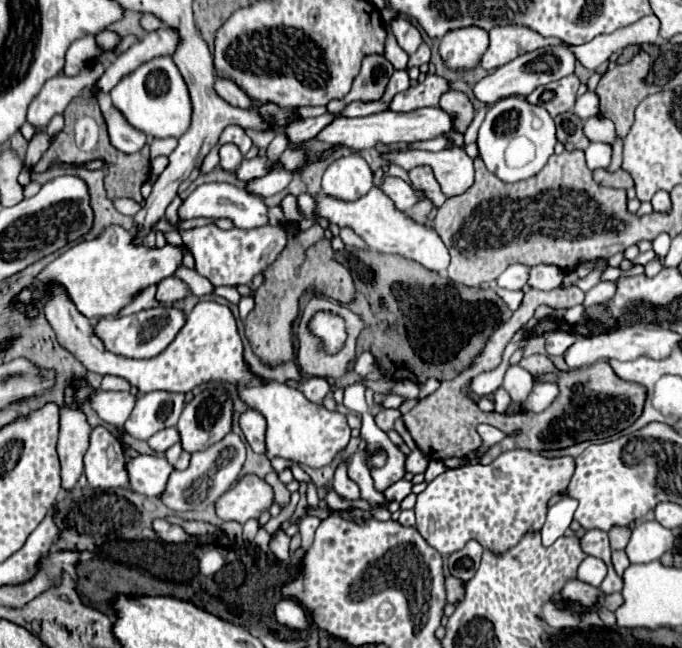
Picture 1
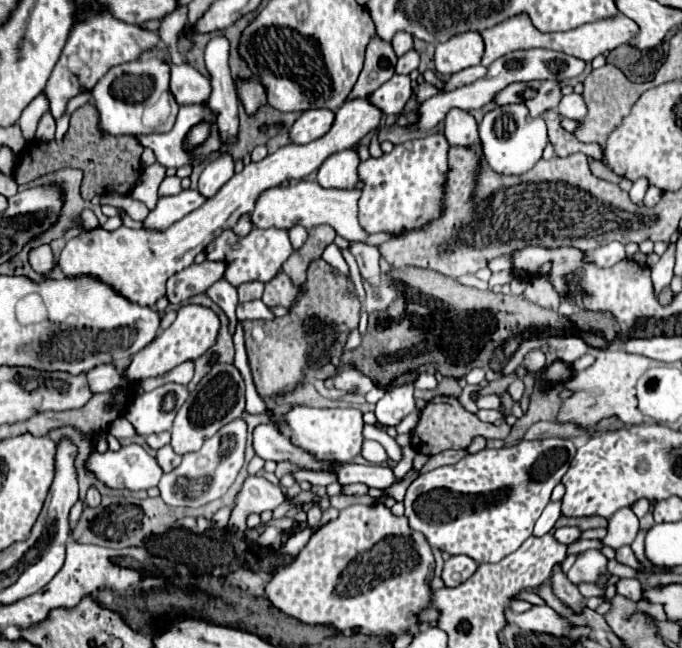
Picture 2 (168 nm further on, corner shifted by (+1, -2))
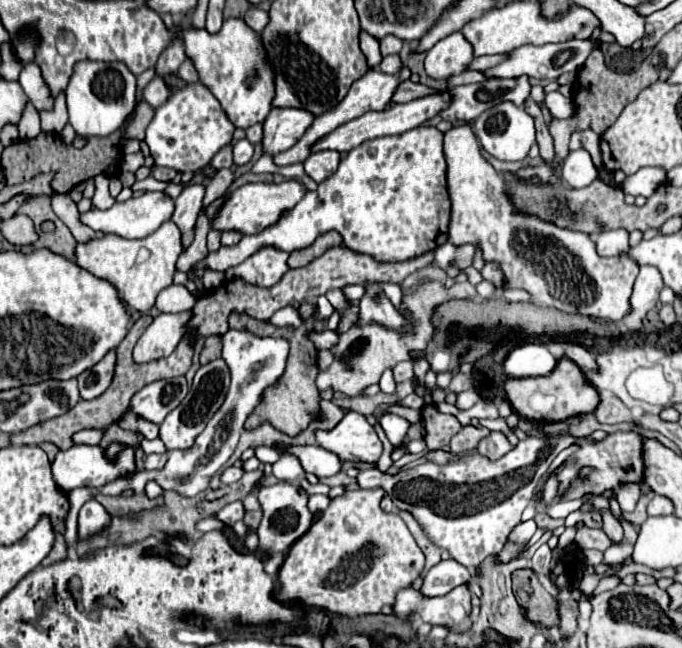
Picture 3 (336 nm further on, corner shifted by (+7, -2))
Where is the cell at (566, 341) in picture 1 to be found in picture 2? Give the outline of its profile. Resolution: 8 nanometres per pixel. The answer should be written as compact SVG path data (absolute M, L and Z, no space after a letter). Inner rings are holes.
M576 336L554 338L552 346L556 348L556 356L560 360L564 360L566 364L572 364L574 360L578 360L580 356L584 356L588 352L588 344L582 338L576 338Z

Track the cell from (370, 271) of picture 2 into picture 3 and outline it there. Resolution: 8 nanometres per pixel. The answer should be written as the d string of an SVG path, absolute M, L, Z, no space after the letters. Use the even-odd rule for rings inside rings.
M374 282L364 284L366 294L360 300L360 318L358 322L382 322L390 328L402 328L404 318L396 312L392 302L386 298L382 288Z

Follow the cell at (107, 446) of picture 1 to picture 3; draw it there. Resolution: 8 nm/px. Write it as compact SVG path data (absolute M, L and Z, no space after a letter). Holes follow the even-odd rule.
M86 502L80 508L80 516L78 516L78 536L80 538L88 538L96 532L100 532L102 528L106 528L108 522L108 512L104 510L102 504L98 502Z

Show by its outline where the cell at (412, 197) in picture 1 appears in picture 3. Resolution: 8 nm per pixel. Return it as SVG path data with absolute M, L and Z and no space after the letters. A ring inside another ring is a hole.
M418 126L416 130L408 130L398 136L374 138L352 148L348 156L342 158L332 178L318 184L316 192L308 192L296 204L296 210L284 214L284 218L280 218L276 226L270 226L260 234L242 236L242 240L236 246L230 248L222 246L220 250L210 252L204 260L196 262L192 270L188 270L188 278L200 282L206 270L226 272L228 268L242 264L262 246L276 246L284 252L306 248L316 240L316 236L328 230L340 232L344 244L354 252L370 254L380 262L402 262L444 244L448 238L448 222L450 222L450 198L446 190L446 160L442 152L442 132L438 132L434 126Z

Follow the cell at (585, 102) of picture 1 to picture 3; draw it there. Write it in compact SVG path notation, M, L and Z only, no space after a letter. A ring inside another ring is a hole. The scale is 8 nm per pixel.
M548 92L546 94L546 106L554 118L570 118L572 110L576 110L576 104L572 102L572 98L562 96L560 92Z

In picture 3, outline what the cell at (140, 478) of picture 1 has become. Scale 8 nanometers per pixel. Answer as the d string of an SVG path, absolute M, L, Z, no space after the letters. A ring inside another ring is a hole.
M76 444L68 450L60 450L56 454L56 460L52 462L52 474L56 478L56 484L64 490L74 490L78 486L84 488L102 488L118 478L126 478L128 474L136 472L136 456L134 456L134 448L132 446L124 446L116 458L108 458L106 450L100 446L88 446L88 444Z

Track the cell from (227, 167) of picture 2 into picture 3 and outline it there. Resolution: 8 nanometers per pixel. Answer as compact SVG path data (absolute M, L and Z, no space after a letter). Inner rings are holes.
M186 184L182 194L176 198L176 214L172 220L184 230L184 246L188 246L194 238L194 224L198 218L198 212L202 210L202 200L206 194L204 184Z

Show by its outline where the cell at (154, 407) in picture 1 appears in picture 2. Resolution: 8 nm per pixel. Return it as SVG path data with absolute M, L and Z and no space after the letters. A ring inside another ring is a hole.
M164 384L152 392L144 392L126 410L126 418L134 424L140 436L158 434L172 428L174 416L188 398L182 384Z

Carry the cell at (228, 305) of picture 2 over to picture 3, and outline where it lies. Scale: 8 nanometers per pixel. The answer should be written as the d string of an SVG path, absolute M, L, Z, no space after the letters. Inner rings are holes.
M228 330L222 336L222 358L226 360L230 374L232 374L232 384L228 390L228 396L222 404L222 408L212 416L212 420L208 422L208 426L204 428L204 432L196 438L194 446L190 450L184 452L176 452L170 450L168 452L168 462L164 468L160 470L140 470L134 474L134 478L120 478L120 482L112 482L112 486L104 486L104 490L84 490L84 488L76 488L70 492L70 510L68 510L68 518L66 518L66 531L64 537L68 548L72 548L77 540L78 513L82 504L92 498L94 494L102 492L102 494L120 494L124 490L134 490L134 492L142 492L146 482L154 480L162 490L172 490L184 498L194 498L200 492L204 492L210 482L212 476L216 472L220 472L226 462L230 460L230 456L234 454L240 434L244 430L244 422L248 418L248 414L256 408L256 402L260 402L260 394L264 390L264 386L270 386L272 382L276 382L276 378L280 378L280 374L284 372L286 366L286 356L288 356L288 342L284 338L256 338L254 334L248 332L240 332L240 330Z

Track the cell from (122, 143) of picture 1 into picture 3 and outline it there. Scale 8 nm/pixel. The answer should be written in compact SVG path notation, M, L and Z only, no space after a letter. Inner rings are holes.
M200 82L176 90L164 106L156 108L152 122L146 128L146 144L156 166L168 166L178 172L202 170L210 164L214 154L230 144L234 124L224 114L216 96Z

